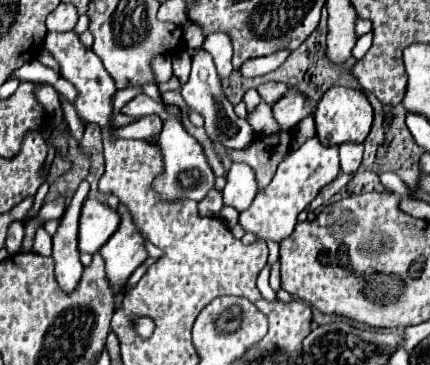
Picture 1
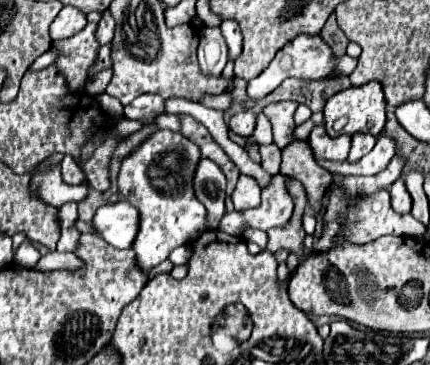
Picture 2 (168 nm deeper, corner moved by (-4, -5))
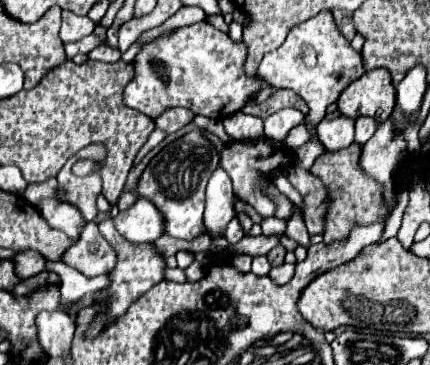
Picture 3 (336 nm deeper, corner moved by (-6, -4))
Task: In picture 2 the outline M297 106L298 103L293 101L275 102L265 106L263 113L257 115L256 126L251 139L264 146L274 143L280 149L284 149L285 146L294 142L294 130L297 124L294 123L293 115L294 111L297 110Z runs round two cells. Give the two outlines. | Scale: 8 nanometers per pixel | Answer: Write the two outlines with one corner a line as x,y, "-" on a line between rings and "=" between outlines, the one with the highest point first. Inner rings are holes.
282,101
269,104
263,110
264,116
272,126
273,143
280,149
284,149
295,140
294,130
297,124
294,123
293,115
297,106
296,102
=
264,113
257,115
256,126
253,137
251,139
258,142
260,145
263,144
264,146
273,143
272,126
270,124
270,121
268,121
266,116
264,116

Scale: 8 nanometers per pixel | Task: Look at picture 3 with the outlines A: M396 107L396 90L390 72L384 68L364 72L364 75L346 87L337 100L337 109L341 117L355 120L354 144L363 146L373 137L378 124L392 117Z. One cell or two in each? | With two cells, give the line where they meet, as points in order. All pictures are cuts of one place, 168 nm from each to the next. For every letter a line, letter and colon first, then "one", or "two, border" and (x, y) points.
A: two, border (354, 119), (360, 116), (370, 116), (377, 124)

